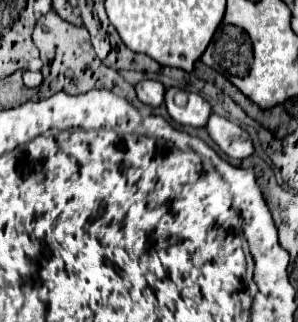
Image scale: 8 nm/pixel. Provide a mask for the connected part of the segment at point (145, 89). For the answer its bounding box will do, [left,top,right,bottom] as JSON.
[134,80,164,106]

